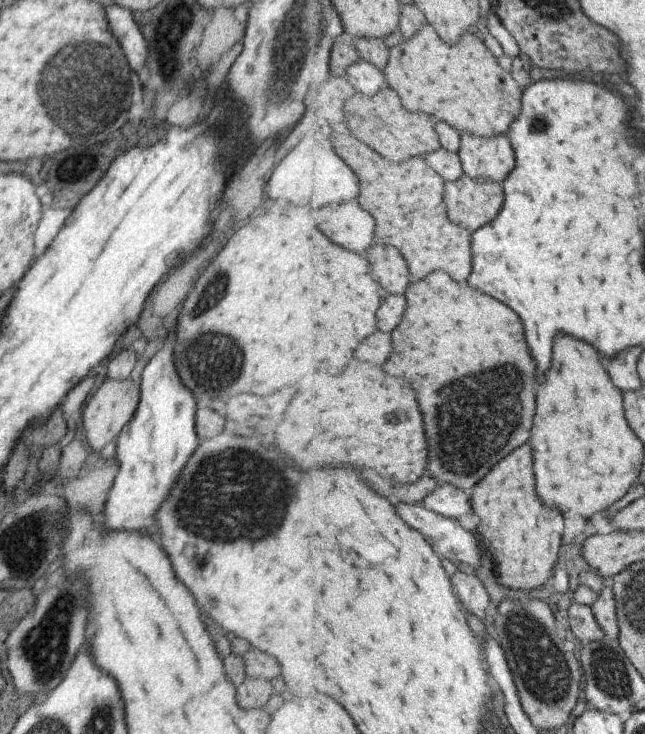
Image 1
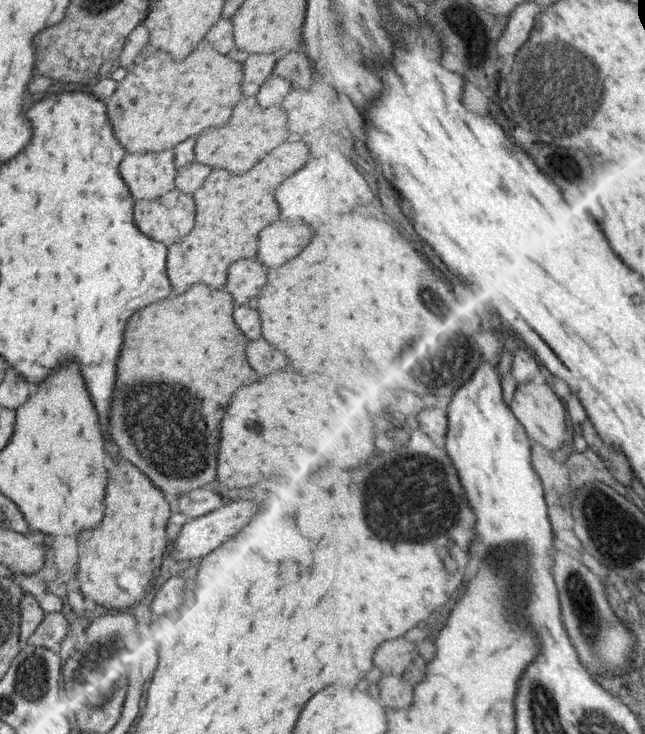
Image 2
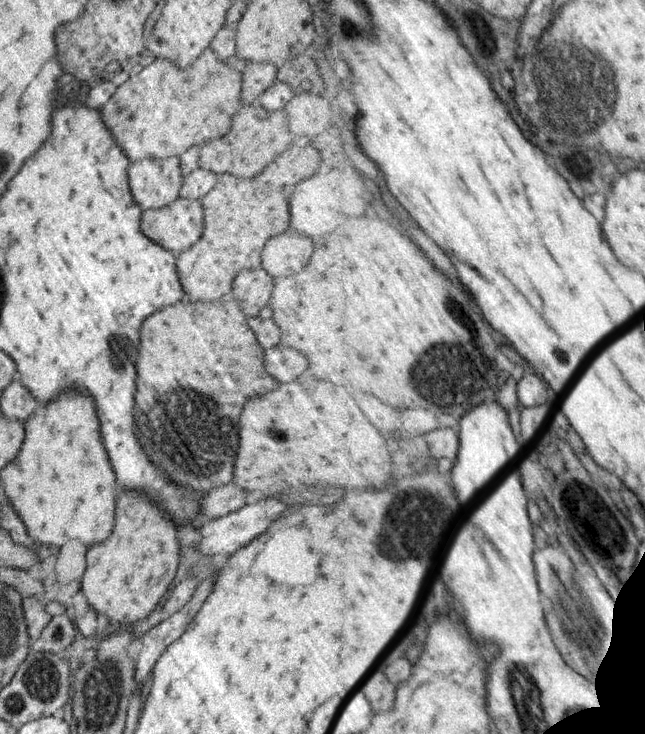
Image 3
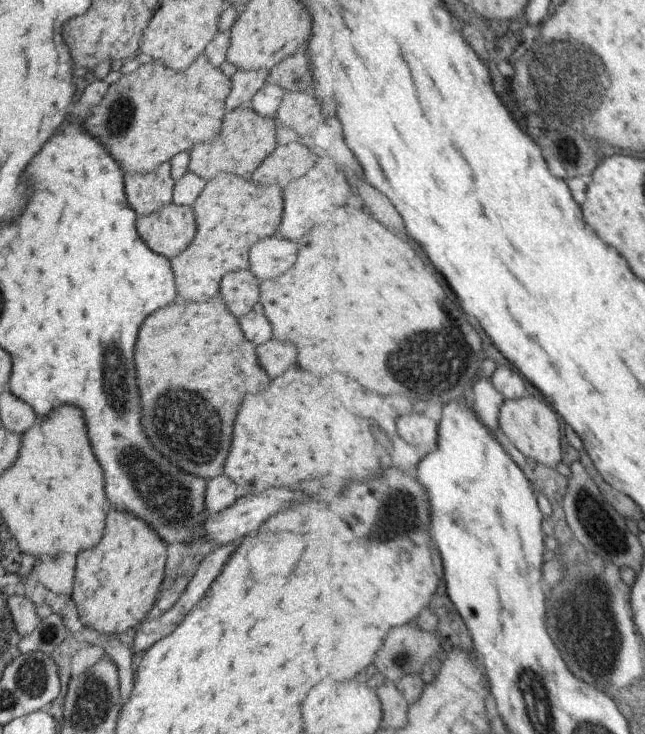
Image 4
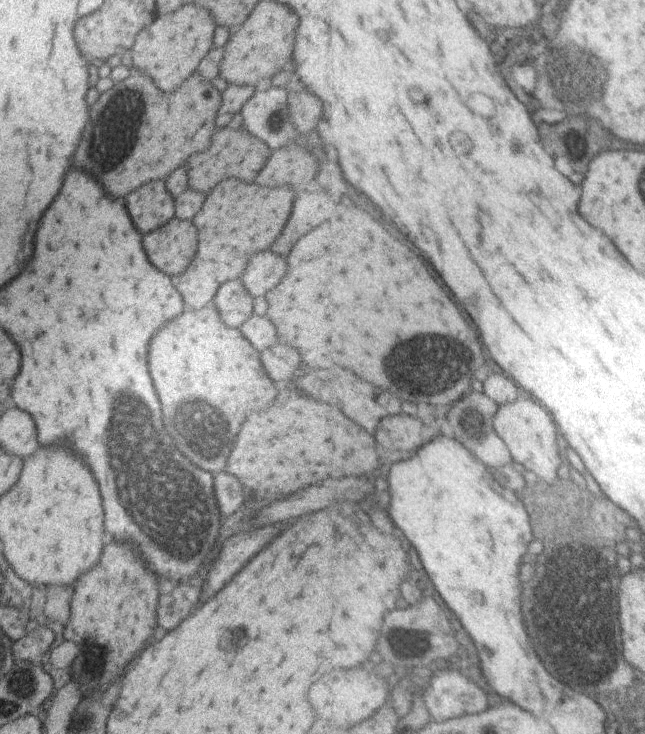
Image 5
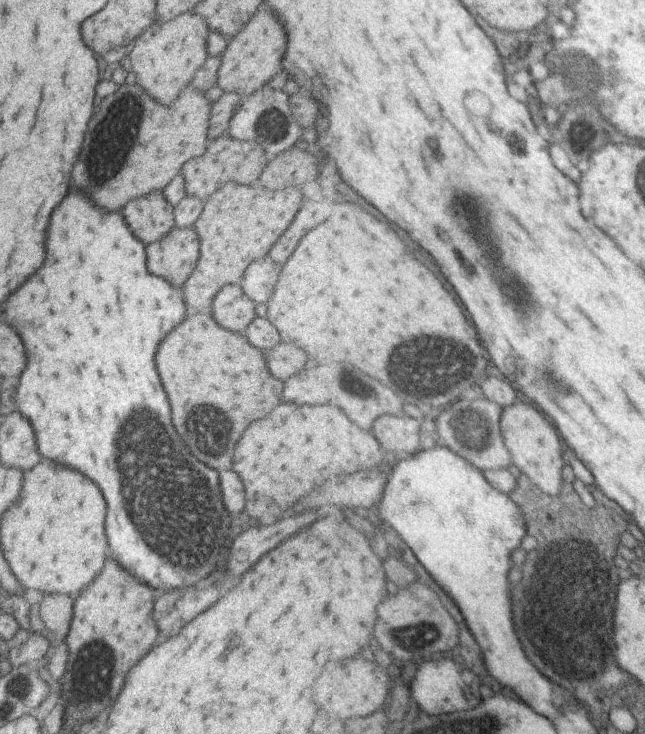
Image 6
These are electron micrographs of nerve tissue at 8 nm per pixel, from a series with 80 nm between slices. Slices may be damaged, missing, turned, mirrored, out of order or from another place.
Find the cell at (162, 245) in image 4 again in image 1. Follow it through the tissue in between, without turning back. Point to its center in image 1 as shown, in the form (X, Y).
(472, 204)

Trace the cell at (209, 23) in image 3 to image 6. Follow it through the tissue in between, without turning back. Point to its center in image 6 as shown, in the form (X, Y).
(166, 55)

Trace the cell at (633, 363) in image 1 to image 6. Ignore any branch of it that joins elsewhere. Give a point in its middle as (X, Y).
(15, 442)

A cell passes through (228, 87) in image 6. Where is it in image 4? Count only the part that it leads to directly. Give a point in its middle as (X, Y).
(273, 25)

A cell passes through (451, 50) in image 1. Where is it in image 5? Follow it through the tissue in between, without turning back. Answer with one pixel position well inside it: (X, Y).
(135, 134)

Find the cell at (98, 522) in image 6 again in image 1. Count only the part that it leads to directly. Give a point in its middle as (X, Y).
(585, 458)

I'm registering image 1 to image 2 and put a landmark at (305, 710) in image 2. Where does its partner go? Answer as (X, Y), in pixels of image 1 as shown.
(344, 714)

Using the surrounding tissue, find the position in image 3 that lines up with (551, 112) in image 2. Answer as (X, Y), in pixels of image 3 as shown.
(565, 115)

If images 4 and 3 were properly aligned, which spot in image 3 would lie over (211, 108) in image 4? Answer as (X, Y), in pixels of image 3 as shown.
(216, 112)

